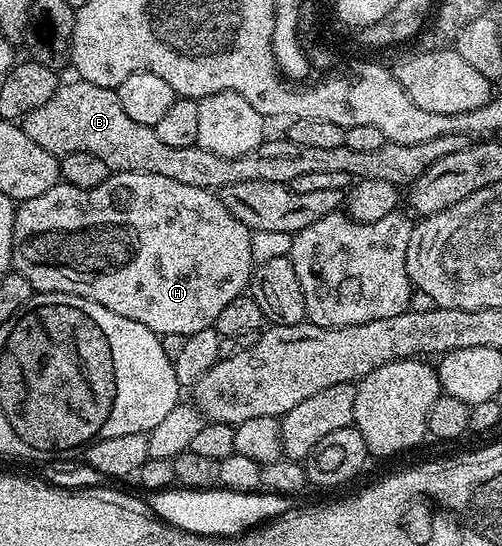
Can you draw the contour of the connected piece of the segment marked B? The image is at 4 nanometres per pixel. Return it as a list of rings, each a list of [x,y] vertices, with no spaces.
[[[65,81],[56,89],[54,96],[46,100],[46,104],[34,108],[34,112],[23,118],[26,136],[30,136],[34,144],[57,156],[90,152],[90,156],[98,156],[98,160],[103,160],[112,172],[166,176],[170,180],[178,180],[178,184],[190,184],[190,188],[213,192],[252,180],[291,184],[298,180],[298,176],[313,172],[346,172],[346,176],[353,180],[386,180],[397,188],[408,188],[428,171],[430,164],[438,164],[442,156],[462,152],[470,144],[465,134],[447,134],[438,136],[438,140],[426,140],[426,144],[398,144],[386,140],[377,150],[354,152],[354,148],[345,145],[313,148],[294,144],[287,136],[280,136],[273,142],[272,139],[264,141],[254,152],[246,152],[246,156],[227,158],[206,152],[197,145],[170,148],[170,144],[162,144],[162,140],[158,140],[153,127],[138,124],[138,120],[130,120],[130,116],[126,116],[115,90],[98,88],[98,84],[89,82],[71,81]]]

